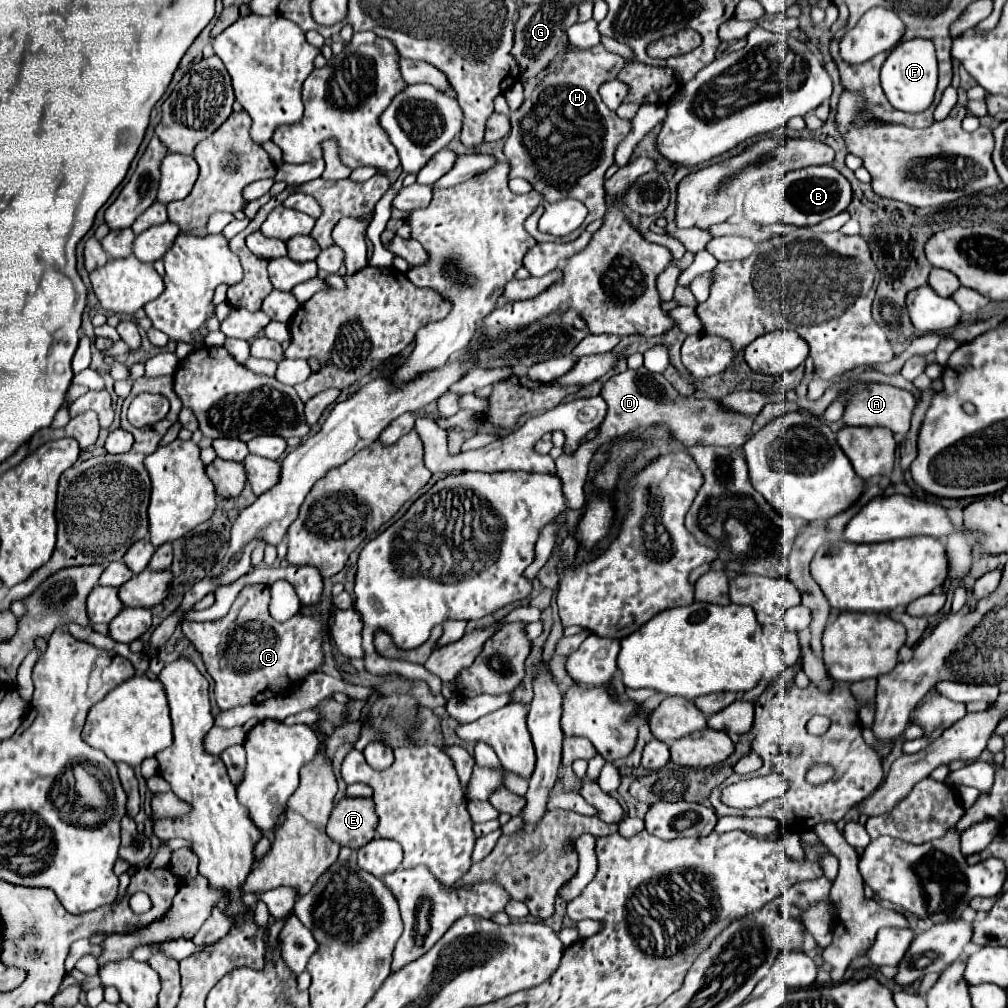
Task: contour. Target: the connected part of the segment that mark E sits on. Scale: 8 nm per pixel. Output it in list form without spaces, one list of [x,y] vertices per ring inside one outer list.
[[[343,796],[329,816],[327,834],[341,846],[359,850],[375,838],[375,826],[377,814],[373,798]]]

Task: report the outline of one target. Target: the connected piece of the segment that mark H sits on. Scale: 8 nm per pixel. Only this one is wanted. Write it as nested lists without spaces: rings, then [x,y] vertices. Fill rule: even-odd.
[[[603,44],[585,50],[567,46],[561,66],[555,72],[547,74],[531,92],[531,96],[527,96],[523,104],[515,112],[511,112],[511,132],[503,148],[511,166],[509,176],[525,178],[527,182],[531,182],[533,190],[537,190],[547,202],[575,198],[583,202],[589,210],[583,226],[559,238],[551,234],[541,234],[537,230],[537,222],[543,214],[543,206],[537,206],[535,212],[525,220],[525,230],[537,242],[573,242],[575,238],[579,238],[589,222],[607,214],[603,190],[605,170],[613,164],[615,150],[619,142],[629,134],[631,122],[619,118],[603,104],[599,96],[599,86],[607,80],[613,80],[623,64],[623,56],[605,50]],[[525,134],[535,136],[535,140],[531,140],[535,144],[525,144]]]

